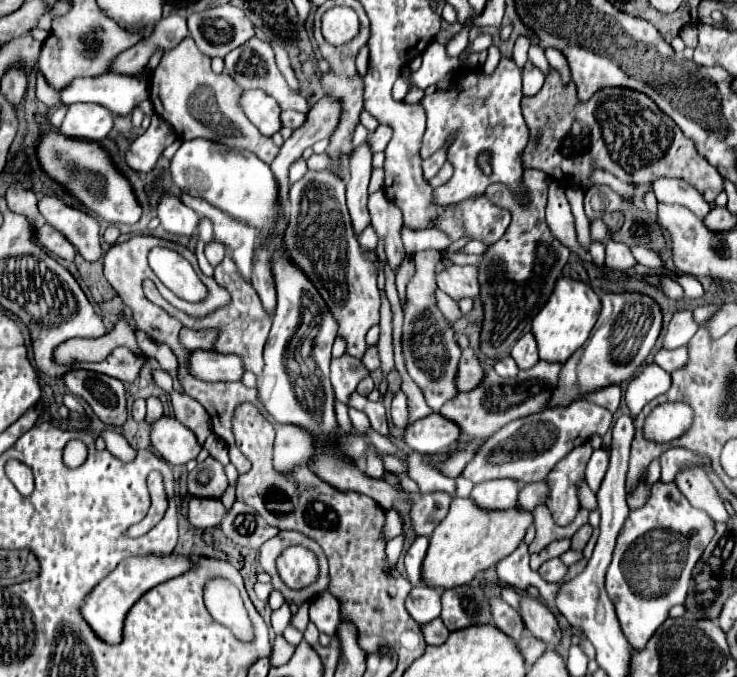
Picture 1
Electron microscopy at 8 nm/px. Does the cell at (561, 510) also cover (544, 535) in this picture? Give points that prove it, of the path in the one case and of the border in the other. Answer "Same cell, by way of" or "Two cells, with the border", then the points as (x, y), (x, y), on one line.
Two cells, with the border (545, 504), (550, 509), (554, 522), (563, 527), (574, 521), (581, 507)

